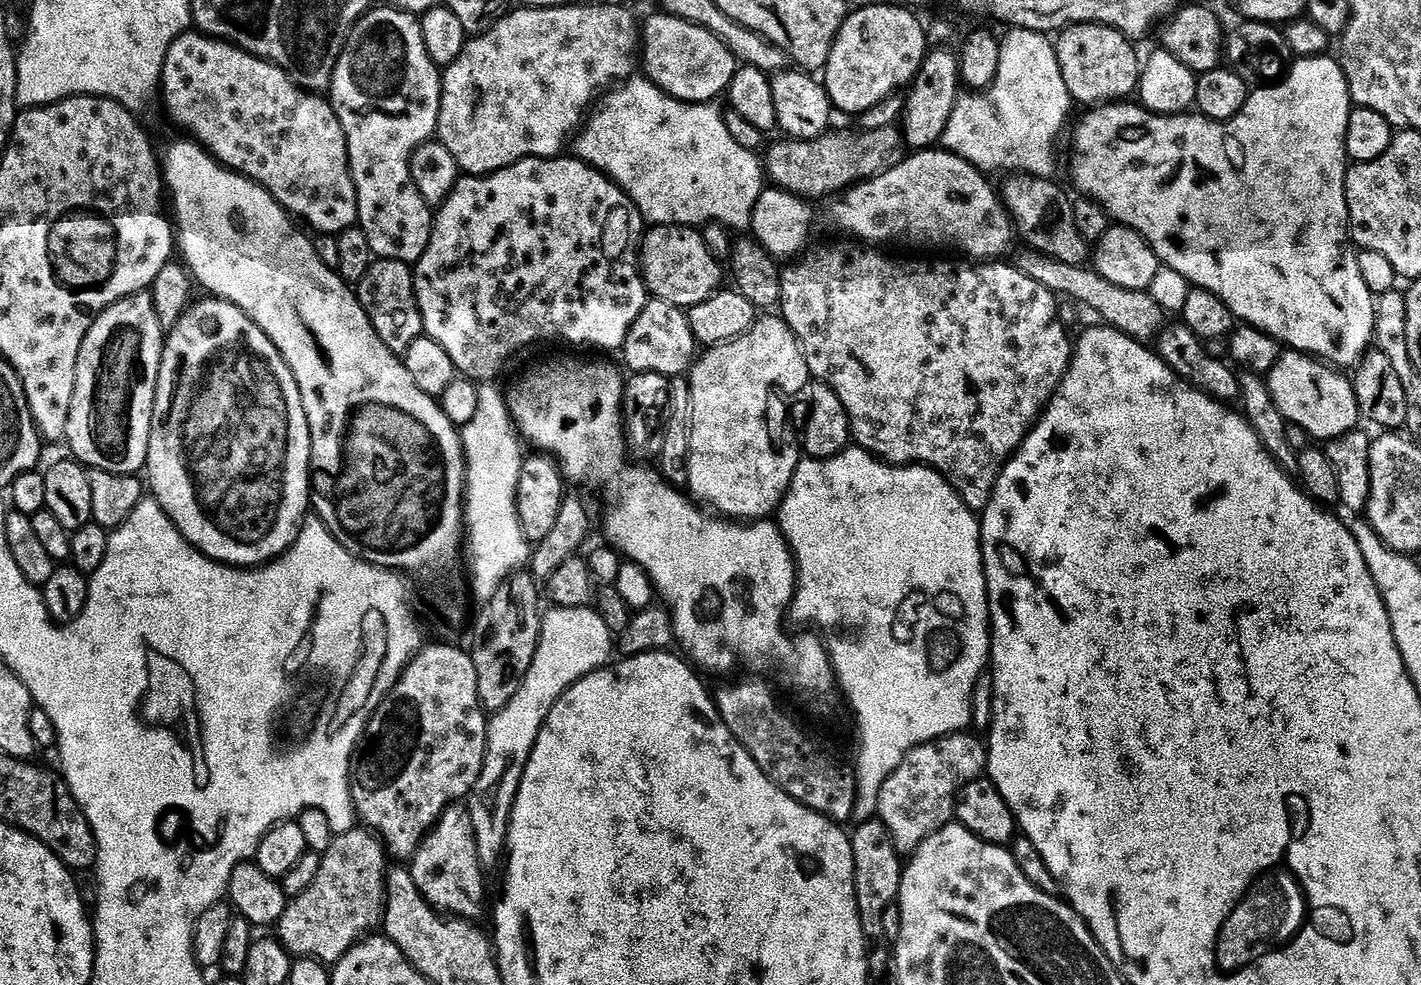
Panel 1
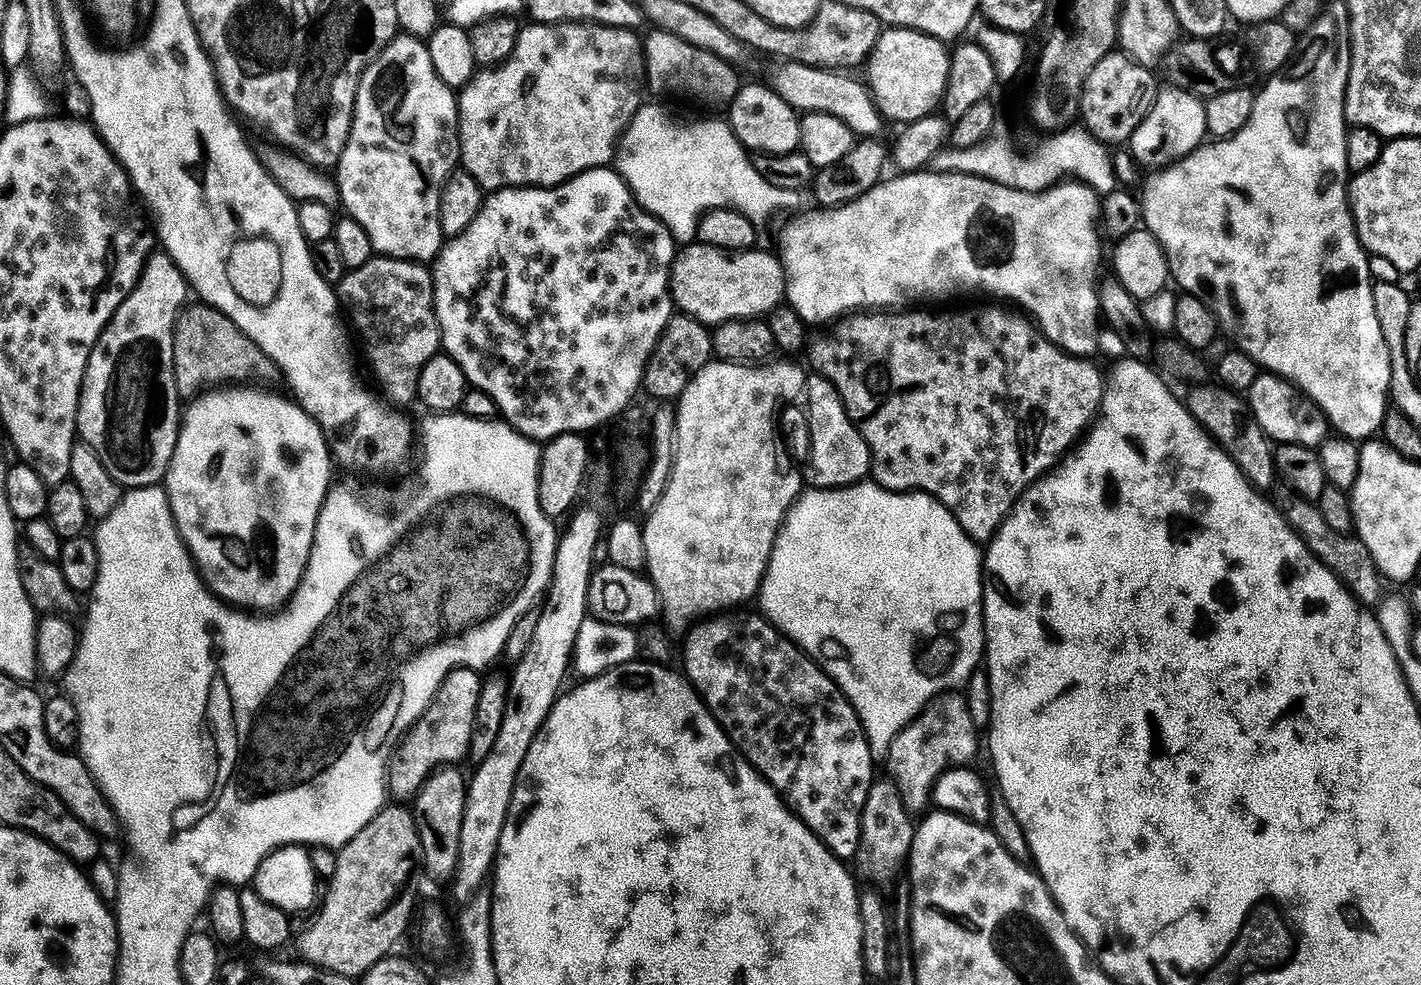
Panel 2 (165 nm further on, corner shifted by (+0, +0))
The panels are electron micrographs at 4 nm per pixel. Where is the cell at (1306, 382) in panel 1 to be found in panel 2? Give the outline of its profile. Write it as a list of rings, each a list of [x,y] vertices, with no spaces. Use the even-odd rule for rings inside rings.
[[[1260,374],[1251,388],[1247,389],[1246,399],[1252,410],[1252,417],[1262,426],[1262,430],[1270,437],[1275,432],[1292,432],[1286,436],[1287,443],[1301,444],[1304,448],[1319,449],[1330,436],[1330,425],[1327,416],[1319,405],[1293,383],[1277,374]]]

